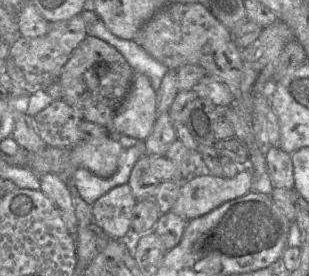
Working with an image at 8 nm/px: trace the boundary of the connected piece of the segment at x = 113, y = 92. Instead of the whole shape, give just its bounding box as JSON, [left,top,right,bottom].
[58,35,134,137]

